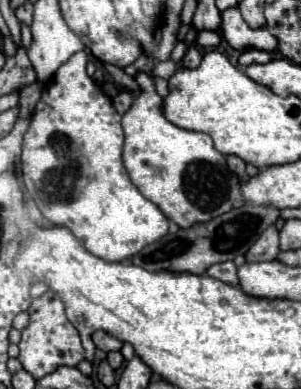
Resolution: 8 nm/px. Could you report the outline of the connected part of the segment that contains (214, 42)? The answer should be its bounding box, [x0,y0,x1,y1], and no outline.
[196,31,222,48]

